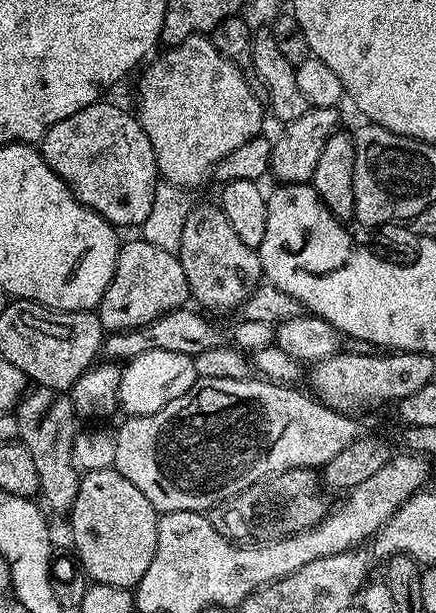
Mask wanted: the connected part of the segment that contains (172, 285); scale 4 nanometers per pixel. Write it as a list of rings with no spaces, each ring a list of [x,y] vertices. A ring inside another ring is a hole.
[[[142,237],[131,239],[120,246],[117,253],[117,269],[109,289],[101,297],[97,314],[104,332],[131,331],[134,327],[149,325],[157,317],[180,310],[183,302],[191,299],[189,281],[176,252],[166,252],[151,245]]]

